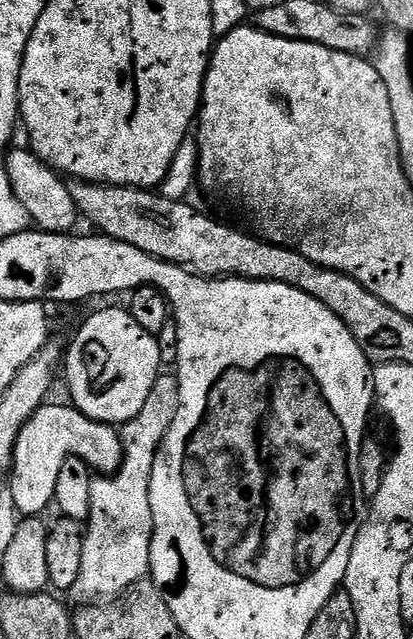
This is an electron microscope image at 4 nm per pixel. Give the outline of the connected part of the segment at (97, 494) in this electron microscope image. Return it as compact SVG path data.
M161 374L157 376L150 397L147 399L141 416L130 426L128 436L125 435L124 459L114 478L107 482L108 488L102 489L100 485L93 485L92 506L86 517L86 524L96 528L100 524L99 508L105 504L110 508L110 516L101 524L102 545L92 528L83 529L82 543L80 545L80 563L88 566L92 556L96 557L92 567L80 567L76 579L75 595L92 596L88 598L116 598L129 591L133 586L145 579L148 569L148 555L152 541L152 522L149 514L148 487L152 462L156 457L156 450L164 433L168 430L168 423L172 420L172 413L177 401L175 377Z

